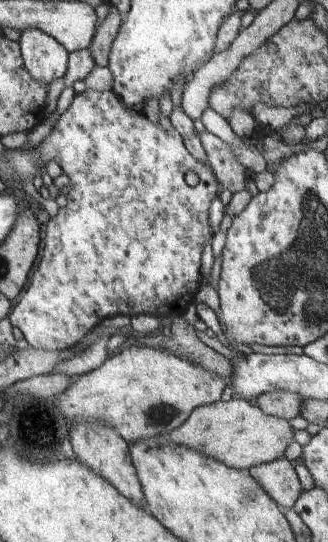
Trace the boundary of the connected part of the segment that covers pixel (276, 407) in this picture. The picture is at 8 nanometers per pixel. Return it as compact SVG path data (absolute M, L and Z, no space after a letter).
M267 391L259 395L256 401L261 412L287 421L298 415L301 396L287 391Z

